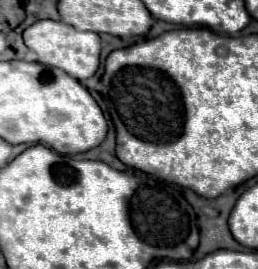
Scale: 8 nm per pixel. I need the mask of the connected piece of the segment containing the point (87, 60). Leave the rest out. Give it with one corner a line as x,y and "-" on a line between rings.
39,20
39,22
31,24
29,28
25,28
23,40
25,40
25,46
37,54
37,62
61,68
63,72
71,74
77,80
91,78
99,68
101,44
99,44
99,34
95,34
95,32
81,32
65,22

